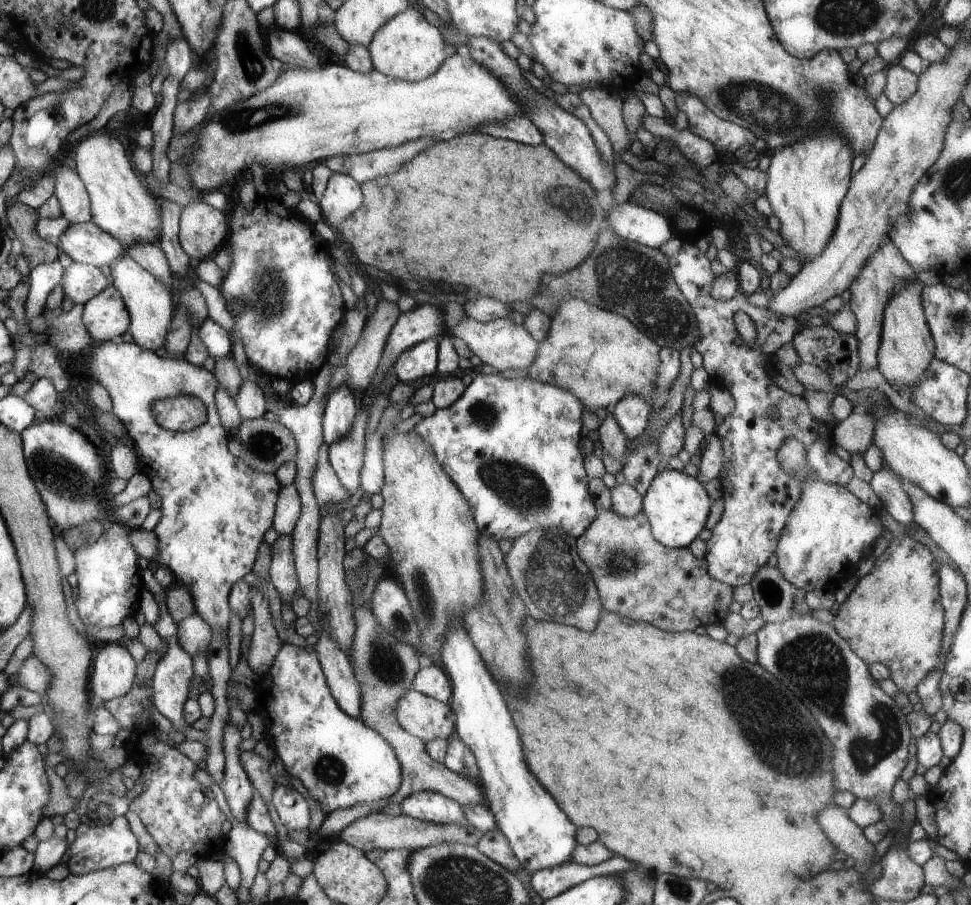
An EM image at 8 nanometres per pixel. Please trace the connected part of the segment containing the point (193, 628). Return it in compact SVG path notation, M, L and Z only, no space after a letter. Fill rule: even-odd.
M195 612L178 626L177 639L181 648L191 657L195 657L201 653L207 654L213 633L210 624Z

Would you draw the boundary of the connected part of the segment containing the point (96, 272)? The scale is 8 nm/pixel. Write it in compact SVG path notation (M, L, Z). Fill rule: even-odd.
M72 263L64 271L60 284L67 296L66 307L69 307L72 304L87 303L110 282L97 266Z

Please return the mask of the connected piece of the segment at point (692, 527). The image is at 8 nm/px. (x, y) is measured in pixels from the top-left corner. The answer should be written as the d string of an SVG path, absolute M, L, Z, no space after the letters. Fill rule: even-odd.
M668 467L661 470L643 496L641 512L650 523L654 538L666 548L689 548L691 542L705 529L711 502L704 484L684 472Z

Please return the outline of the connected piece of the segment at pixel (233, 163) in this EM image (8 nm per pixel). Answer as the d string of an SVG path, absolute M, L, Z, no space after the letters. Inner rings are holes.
M465 51L462 52L452 52L448 53L447 57L443 60L442 66L434 73L431 74L429 77L426 77L424 80L421 81L399 81L396 80L392 77L387 77L386 75L379 73L378 71L374 70L371 73L359 73L359 72L354 72L353 69L350 67L346 68L346 66L340 66L340 64L326 64L320 69L316 70L310 70L310 69L303 69L303 68L298 68L298 67L286 67L283 68L279 72L279 77L277 77L277 81L274 82L274 84L271 84L269 87L266 87L265 89L262 89L261 91L255 92L252 94L252 96L249 96L245 101L240 101L237 102L236 104L233 104L230 108L225 108L222 113L215 114L211 119L208 124L206 122L202 122L202 124L198 124L198 126L194 126L194 128L191 128L188 130L187 133L184 134L176 134L174 133L174 128L173 128L173 135L170 139L169 145L167 147L167 156L170 164L172 163L178 163L180 165L180 162L183 164L186 164L185 169L186 172L188 172L189 176L189 181L193 185L193 188L198 188L199 191L202 193L208 192L208 191L213 191L216 190L216 188L222 188L226 182L232 182L232 180L236 179L236 176L244 176L249 175L249 172L251 172L250 167L254 166L254 164L258 164L258 166L262 166L264 168L265 172L267 175L272 175L273 177L280 176L279 174L281 172L284 172L284 169L290 169L293 167L294 169L298 170L303 170L307 167L312 167L315 163L320 163L324 162L326 159L329 159L330 157L335 157L335 156L346 156L346 155L359 155L360 153L369 153L372 151L377 151L379 148L384 148L384 147L397 147L398 145L404 144L404 143L409 143L411 140L416 140L416 139L421 139L422 137L428 138L434 138L434 136L438 136L438 134L442 134L442 132L454 130L454 132L468 132L468 130L476 130L478 126L482 126L482 124L486 124L488 120L490 122L500 122L500 120L506 120L506 118L510 117L515 117L516 115L524 115L527 117L527 113L525 112L525 108L529 107L531 105L531 102L529 100L529 97L520 97L519 93L514 93L513 89L510 89L508 85L505 85L501 81L497 79L496 74L492 72L492 70L486 68L486 66L480 64L480 62L476 62L474 58L472 58L469 54L466 54Z

